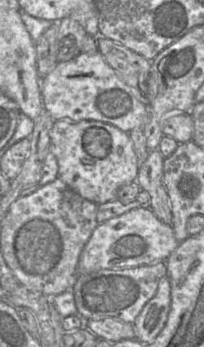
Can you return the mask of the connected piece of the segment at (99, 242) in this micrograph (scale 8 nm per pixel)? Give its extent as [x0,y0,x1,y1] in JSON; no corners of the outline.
[77,207,179,275]

